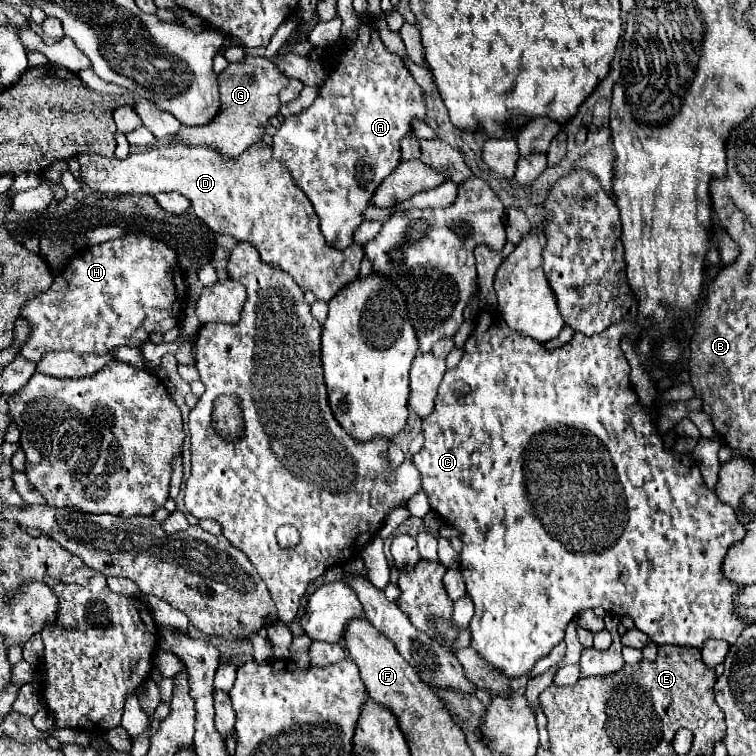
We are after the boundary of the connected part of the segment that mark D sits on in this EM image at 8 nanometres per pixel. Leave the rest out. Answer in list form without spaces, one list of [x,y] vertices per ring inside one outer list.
[[[172,141],[164,147],[148,149],[138,155],[130,155],[126,159],[116,157],[102,157],[102,155],[80,155],[80,179],[86,189],[100,195],[156,195],[162,191],[176,191],[192,201],[192,211],[212,229],[218,233],[232,235],[238,241],[252,243],[266,263],[278,265],[284,269],[292,279],[298,283],[302,291],[312,291],[318,301],[330,301],[338,291],[350,285],[358,277],[360,261],[362,261],[362,247],[354,245],[348,249],[332,249],[324,241],[320,233],[318,215],[312,209],[308,197],[292,183],[290,173],[272,159],[270,147],[262,141],[250,145],[238,159],[226,161],[210,147],[186,147],[178,141]]]

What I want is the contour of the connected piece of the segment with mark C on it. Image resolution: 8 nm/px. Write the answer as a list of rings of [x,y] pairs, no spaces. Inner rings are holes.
[[[486,311],[480,315],[474,333],[466,339],[460,363],[456,369],[446,371],[438,389],[434,411],[422,419],[424,445],[420,453],[412,457],[412,461],[420,471],[422,489],[428,493],[432,509],[462,533],[464,549],[460,553],[460,573],[476,605],[476,613],[468,627],[472,633],[470,647],[510,679],[528,675],[536,661],[546,657],[552,647],[564,639],[566,625],[582,609],[602,607],[606,613],[618,617],[628,615],[634,619],[634,625],[648,633],[658,645],[674,643],[702,647],[702,643],[710,637],[724,639],[734,645],[746,627],[746,623],[740,621],[740,617],[732,611],[732,595],[738,593],[740,587],[732,585],[722,575],[722,559],[728,547],[744,537],[744,525],[738,523],[734,509],[724,505],[716,493],[704,485],[700,469],[690,453],[674,457],[670,451],[662,449],[662,439],[656,431],[652,415],[648,415],[638,405],[638,395],[630,385],[630,365],[620,349],[622,335],[636,339],[638,331],[640,325],[622,321],[610,325],[600,335],[574,333],[570,343],[548,351],[542,343],[532,341],[532,337],[524,337],[522,333],[508,329],[498,313]]]

